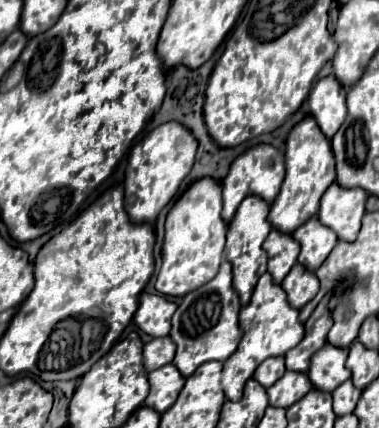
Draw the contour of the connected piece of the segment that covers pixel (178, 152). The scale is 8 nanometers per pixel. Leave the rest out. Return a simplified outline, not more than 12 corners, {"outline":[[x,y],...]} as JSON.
{"outline":[[179,122],[139,140],[125,170],[131,222],[155,222],[191,172]]}

